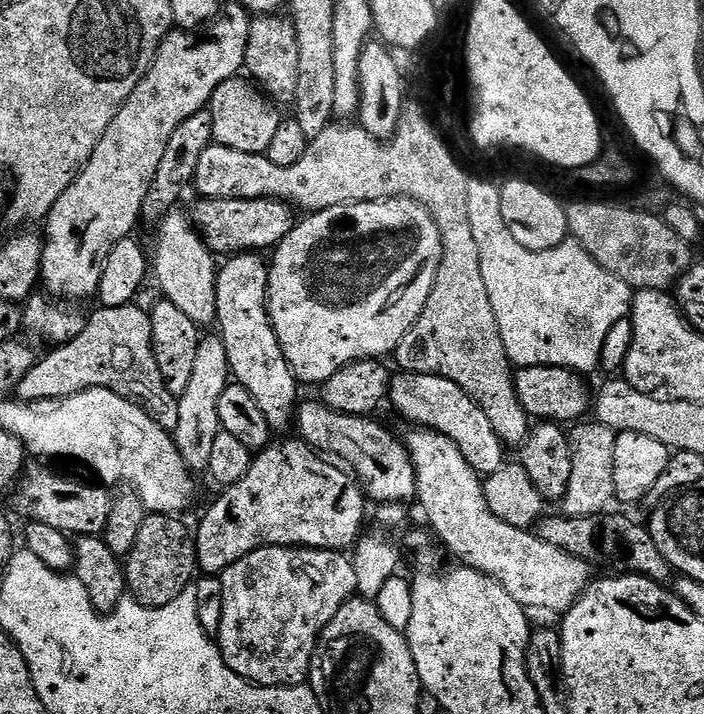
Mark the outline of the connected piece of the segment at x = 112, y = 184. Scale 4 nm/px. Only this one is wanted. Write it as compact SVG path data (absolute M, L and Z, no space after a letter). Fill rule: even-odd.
M237 2L225 3L222 8L222 14L211 21L203 30L173 30L160 43L158 54L154 58L150 70L146 70L142 82L138 82L138 86L134 86L134 94L130 94L130 98L126 98L122 110L118 110L118 114L114 114L114 122L110 122L110 126L106 126L106 134L102 134L102 142L98 142L98 146L94 150L92 157L86 162L86 166L76 175L74 182L70 182L70 186L66 186L66 191L62 193L62 198L58 198L58 202L54 202L54 206L48 212L47 220L43 221L43 252L41 254L40 279L43 287L48 287L49 289L45 289L53 297L59 298L64 302L80 302L76 300L88 300L96 296L98 282L102 282L102 266L106 262L106 258L110 258L110 250L114 250L114 246L118 246L118 242L129 239L135 233L132 231L135 230L136 223L142 220L146 194L150 190L154 174L158 174L158 165L162 162L162 154L166 154L166 142L170 142L170 137L174 135L174 130L178 130L178 126L182 126L182 122L186 122L186 118L203 112L209 107L211 96L218 86L222 85L222 82L241 75L244 68L244 59L246 58L246 46L250 42L250 26L252 21L253 17L242 5Z

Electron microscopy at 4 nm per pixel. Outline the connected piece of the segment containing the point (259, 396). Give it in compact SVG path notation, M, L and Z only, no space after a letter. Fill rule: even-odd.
M237 254L227 257L219 265L214 324L216 328L220 327L218 335L226 346L231 379L250 390L262 414L266 414L269 429L276 433L293 427L302 388L297 381L293 361L288 361L285 345L278 342L278 334L268 313L268 264L260 259L256 254Z

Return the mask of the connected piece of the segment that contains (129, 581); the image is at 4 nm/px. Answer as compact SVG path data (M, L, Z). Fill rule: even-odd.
M176 514L145 515L142 530L138 533L138 538L134 538L134 546L124 564L124 578L131 599L137 600L142 606L161 608L170 602L174 602L174 598L178 598L178 594L182 594L182 590L190 587L197 575L198 565L196 562L194 532L191 527L187 528L180 520L183 519Z

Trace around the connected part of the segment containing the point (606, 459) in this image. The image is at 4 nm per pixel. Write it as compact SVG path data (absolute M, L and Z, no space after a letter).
M580 422L571 429L572 469L570 486L562 501L562 510L570 517L590 517L605 511L613 503L614 490L614 442L617 438L613 428L607 428L599 422Z

